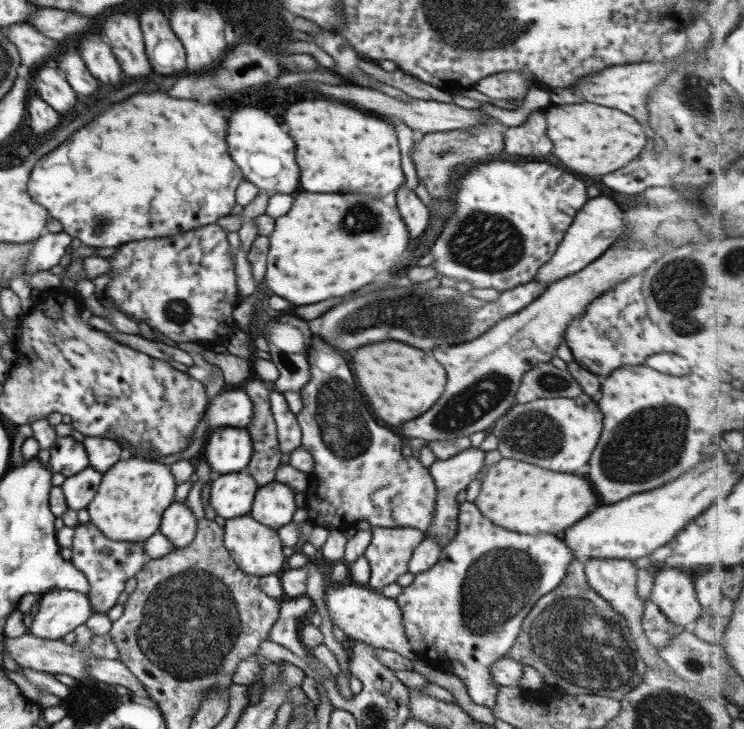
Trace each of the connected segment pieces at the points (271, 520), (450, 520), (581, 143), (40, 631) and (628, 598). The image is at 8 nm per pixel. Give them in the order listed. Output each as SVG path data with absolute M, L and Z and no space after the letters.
M273 480L256 489L248 515L259 524L277 530L291 522L295 509L292 488Z
M469 447L461 452L450 456L447 460L435 460L427 469L433 479L436 488L436 497L434 504L434 514L429 528L424 532L424 536L433 538L439 546L445 546L457 532L458 503L455 496L465 490L467 484L477 476L484 459L485 452L477 447Z
M567 104L549 108L545 112L547 118L547 136L553 142L553 154L567 168L587 174L599 176L613 172L633 160L641 148L645 146L645 134L642 126L631 116L617 112L613 108L601 108L597 104Z
M53 589L38 596L37 601L37 613L27 632L41 639L61 639L92 613L88 597L75 591Z
M587 559L583 560L583 571L586 578L587 585L610 607L620 614L628 624L628 631L631 635L637 655L641 658L646 668L655 669L655 671L662 672L667 668L667 665L660 655L657 648L655 648L644 635L641 626L641 617L644 609L644 602L641 601L635 588L635 571L636 568L628 559Z

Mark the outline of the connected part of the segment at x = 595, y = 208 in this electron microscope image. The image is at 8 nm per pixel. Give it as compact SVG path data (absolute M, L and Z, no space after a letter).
M603 194L592 199L588 198L576 212L551 258L537 269L533 281L539 281L547 286L557 279L581 270L586 264L601 256L601 253L616 241L622 232L622 226L625 226L624 212L613 200L609 200Z

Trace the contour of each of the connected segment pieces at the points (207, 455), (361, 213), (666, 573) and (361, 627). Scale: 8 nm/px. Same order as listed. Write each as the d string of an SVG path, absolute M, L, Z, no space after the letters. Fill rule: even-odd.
M218 426L208 434L201 454L211 472L239 472L250 461L252 440L246 428Z
M301 192L292 200L289 210L274 219L273 232L268 236L268 251L264 272L267 288L297 305L315 304L331 296L345 296L369 284L377 274L387 272L391 260L401 256L408 248L408 232L405 223L391 200L375 198L369 193L351 193L351 196L333 196L333 194L309 194ZM347 204L349 212L349 230L347 230Z
M672 568L654 572L649 595L649 600L657 605L669 622L684 628L688 628L704 612L694 594L693 578L689 574Z
M328 582L324 588L324 602L330 622L347 636L349 643L361 641L375 649L383 648L396 652L411 661L417 658L404 633L401 609L393 599L385 598L379 592L374 594L358 585L331 585Z

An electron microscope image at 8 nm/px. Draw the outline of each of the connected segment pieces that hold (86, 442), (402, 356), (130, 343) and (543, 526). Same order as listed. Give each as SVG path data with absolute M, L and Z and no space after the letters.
M85 436L81 444L88 458L88 466L97 472L103 473L109 470L120 459L122 450L117 441Z
M395 340L365 344L357 348L351 356L351 366L361 390L375 410L375 416L381 416L383 422L393 426L413 420L429 410L445 386L445 370L441 364L437 364L423 350Z
M124 332L104 333L122 345L127 345L131 349L151 356L151 358L157 358L162 361L174 360L175 362L184 364L186 367L193 365L193 361L191 361L188 353L181 351L177 347L168 346L161 341L147 340L146 338L141 338L139 335L125 334Z
M502 458L487 466L477 497L472 502L485 517L501 528L531 536L565 531L597 507L597 494L589 482L563 472L549 472L534 464Z

